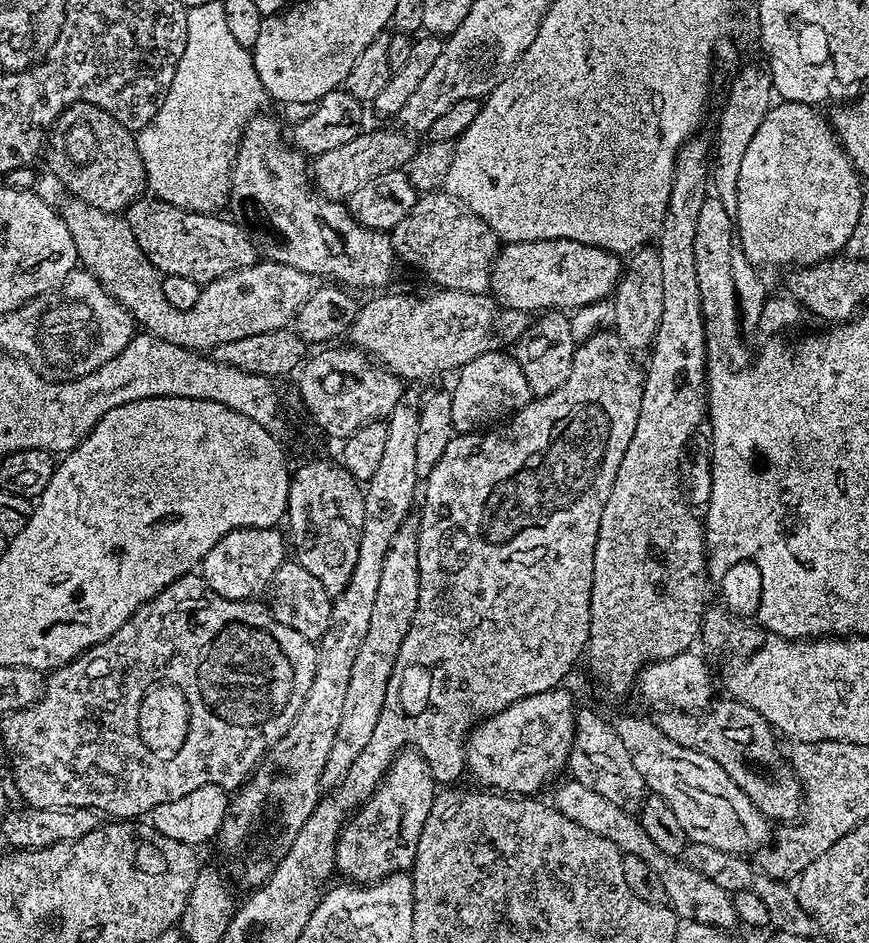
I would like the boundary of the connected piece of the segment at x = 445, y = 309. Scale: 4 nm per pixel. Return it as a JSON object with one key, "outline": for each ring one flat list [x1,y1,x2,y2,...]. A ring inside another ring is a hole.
{"outline":[[449,288,435,289,432,292,426,296,402,292,375,295,378,297,366,304,364,302,359,307,348,331,348,338,351,338,349,341,389,372,411,382,428,378,438,372,457,371,484,353,501,351,506,343,508,346,515,345,517,338,524,334,529,326,528,312,507,308,487,293,456,291]]}

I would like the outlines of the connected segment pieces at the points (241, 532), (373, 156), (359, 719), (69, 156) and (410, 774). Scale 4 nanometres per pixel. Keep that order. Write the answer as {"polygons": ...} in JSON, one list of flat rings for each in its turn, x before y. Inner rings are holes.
{"polygons":[[[246,527,231,531,221,538,217,545,206,554,206,558,201,560,200,575,206,585,220,597,232,600,252,600,259,597,266,589,278,567,286,562,286,550,288,554,288,544,285,535,279,533,280,530,266,527]],[[403,127,380,128,377,132,361,131,346,146,337,146,335,150,326,150,315,157,310,164,310,179,317,192,330,200,343,201,352,196,358,186,366,186,370,178,403,169,414,158,418,149,417,142,411,139]],[[405,522,394,538,390,538,390,550,382,561,382,578,378,578,378,594,374,597,374,610,370,610,370,626,366,638,358,646,358,658,354,658,354,670,350,670,350,686,346,690,346,702,342,706,342,722,338,722,338,734,334,734,334,746,330,746,330,756,320,775,324,786,335,786,346,774,346,770,366,750,374,726,378,726,378,714,386,698,386,686,402,646,410,630,419,594,419,534,417,525]],[[83,102,69,104,57,117,47,137,47,171,56,175,75,199,90,202,90,206,98,206,107,212,123,213,133,200,141,198,146,188,143,158,139,156,136,139,126,126,122,126,122,122,118,122,106,110]],[[415,750,401,752,388,767,388,773,380,781,376,791,352,813,348,823,341,830,336,843,336,872,344,875,345,881,356,886,375,884,378,880,393,876,395,872,407,873,416,861,418,838,422,834,422,826,426,826,426,818,437,795,436,780,432,777,430,766,420,757,420,753]]]}

